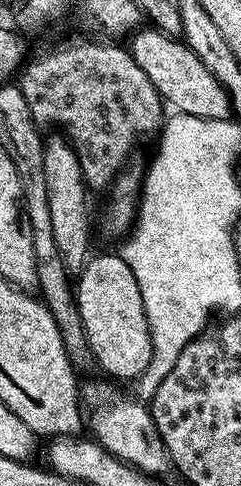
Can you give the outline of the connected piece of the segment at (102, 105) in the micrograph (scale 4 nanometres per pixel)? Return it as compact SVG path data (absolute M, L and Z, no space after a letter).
M71 38L49 52L30 60L20 71L19 85L34 119L38 123L54 122L67 135L86 183L90 187L103 185L107 178L125 162L125 156L137 138L144 134L156 135L162 129L161 106L163 99L157 89L147 80L147 72L135 64L132 53L121 46L93 42L87 38Z

